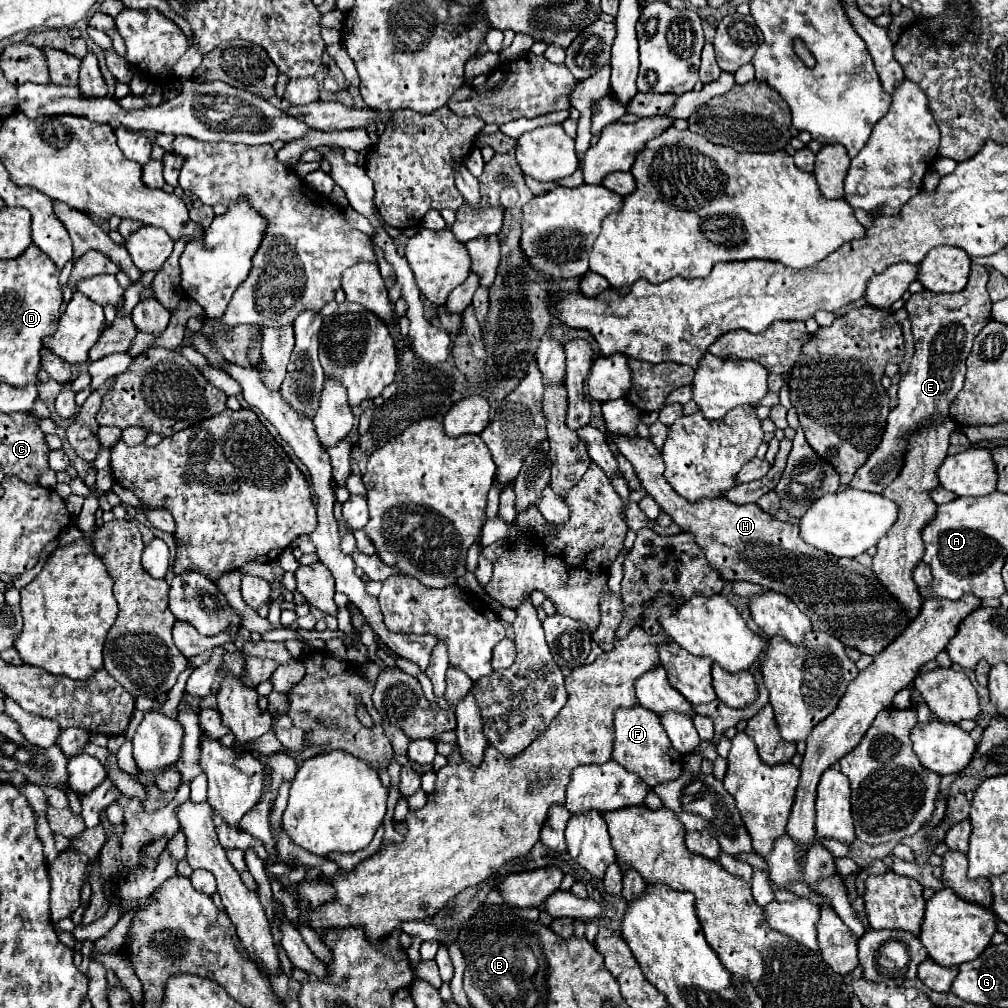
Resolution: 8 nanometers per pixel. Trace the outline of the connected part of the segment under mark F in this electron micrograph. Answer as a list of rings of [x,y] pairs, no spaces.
[[[636,704],[634,708],[618,708],[614,712],[614,726],[616,740],[612,760],[616,760],[620,766],[636,772],[650,786],[676,780],[682,774],[682,756],[672,748],[658,714],[642,708],[640,704]]]

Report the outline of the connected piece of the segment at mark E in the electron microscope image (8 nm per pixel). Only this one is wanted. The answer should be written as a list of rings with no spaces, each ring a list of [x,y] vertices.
[[[972,266],[968,284],[964,290],[956,294],[934,294],[930,290],[922,290],[912,294],[906,302],[908,318],[912,322],[914,334],[914,356],[906,374],[900,376],[898,382],[898,406],[888,416],[888,426],[880,446],[872,452],[866,464],[856,472],[850,488],[866,490],[882,494],[884,488],[900,474],[906,458],[908,436],[916,434],[918,428],[928,426],[930,420],[946,420],[948,408],[964,386],[966,374],[966,358],[972,348],[974,336],[986,326],[990,320],[990,296],[986,292],[988,270],[984,266]]]

